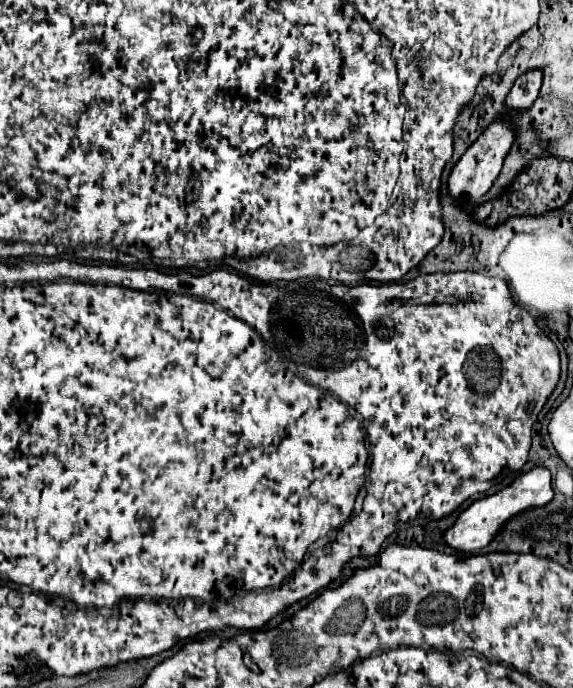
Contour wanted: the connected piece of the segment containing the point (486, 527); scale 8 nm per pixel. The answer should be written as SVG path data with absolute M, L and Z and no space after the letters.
M534 467L534 469L518 475L514 479L514 483L500 489L498 493L478 499L468 509L464 509L460 513L460 517L456 519L456 523L444 531L444 543L456 551L462 551L462 553L476 553L476 551L484 549L494 539L494 535L500 531L500 527L512 515L516 515L528 507L542 507L552 501L552 495L554 495L554 491L550 485L550 469Z

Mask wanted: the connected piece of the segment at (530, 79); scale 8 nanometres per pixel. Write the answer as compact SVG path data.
M542 71L522 73L516 79L516 83L506 99L506 105L514 107L514 109L528 109L534 103L534 99L538 97L540 85L542 85Z

